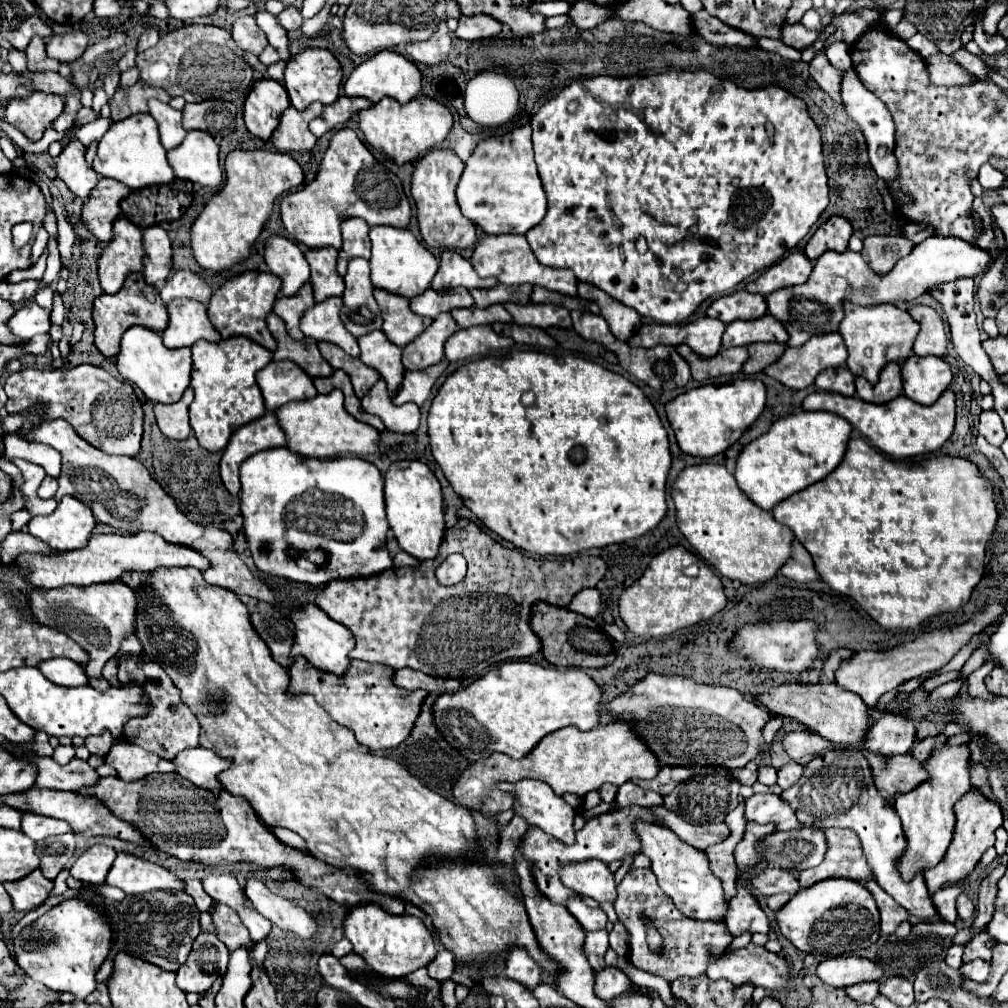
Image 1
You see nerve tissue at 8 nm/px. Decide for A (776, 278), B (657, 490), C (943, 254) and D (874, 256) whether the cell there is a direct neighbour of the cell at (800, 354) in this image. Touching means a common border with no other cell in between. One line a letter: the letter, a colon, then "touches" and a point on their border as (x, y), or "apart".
A: apart
B: apart
C: touches (810, 338)
D: apart

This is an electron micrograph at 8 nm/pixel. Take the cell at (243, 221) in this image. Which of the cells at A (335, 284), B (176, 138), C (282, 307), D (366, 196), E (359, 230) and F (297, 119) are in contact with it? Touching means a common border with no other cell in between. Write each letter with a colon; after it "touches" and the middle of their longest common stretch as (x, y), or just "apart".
A: apart
B: apart
C: apart
D: touches (291, 190)
E: apart
F: touches (280, 151)

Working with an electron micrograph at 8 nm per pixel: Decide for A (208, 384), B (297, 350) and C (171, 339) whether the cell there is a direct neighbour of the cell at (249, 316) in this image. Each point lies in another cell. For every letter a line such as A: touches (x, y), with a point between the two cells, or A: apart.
A: touches (251, 339)
B: touches (270, 331)
C: touches (212, 323)

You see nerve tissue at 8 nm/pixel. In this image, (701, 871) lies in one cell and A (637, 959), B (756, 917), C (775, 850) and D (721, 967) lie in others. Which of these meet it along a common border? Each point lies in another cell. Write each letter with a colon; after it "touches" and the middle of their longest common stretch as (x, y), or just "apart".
A: touches (676, 906)
B: touches (729, 909)
C: apart
D: apart

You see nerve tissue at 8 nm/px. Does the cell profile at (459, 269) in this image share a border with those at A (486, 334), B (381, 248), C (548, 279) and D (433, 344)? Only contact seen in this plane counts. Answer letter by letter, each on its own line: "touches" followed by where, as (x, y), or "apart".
A: apart
B: touches (436, 271)
C: touches (482, 277)
D: apart

